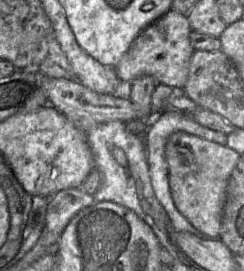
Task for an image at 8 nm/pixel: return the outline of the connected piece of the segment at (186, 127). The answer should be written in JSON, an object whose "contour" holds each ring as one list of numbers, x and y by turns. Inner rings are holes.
{"contour":[[166,108,164,111,160,112,151,121,150,127,145,135,145,143,146,143,146,149,147,149,147,155,148,155,148,165,149,165,152,187,159,202,164,207,165,211,167,212,172,222,173,228,176,231,189,232,202,239,208,238,206,235,204,235,199,230,197,230,188,221,188,219,185,218,178,211,171,195,170,186,169,186,168,163,167,163,166,156,165,156,165,145,166,145,168,137,172,133,177,132,177,131,184,131,186,133,196,135,208,141,216,142,222,145,226,145,227,135,223,132,216,131,208,127,202,126,201,124,196,122,190,116,190,114,184,113,176,109,172,109,172,108]]}

